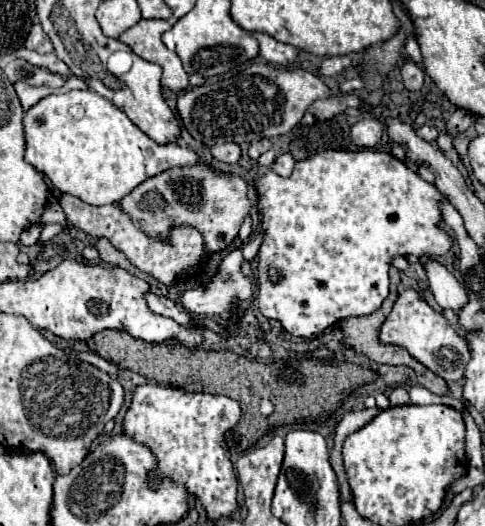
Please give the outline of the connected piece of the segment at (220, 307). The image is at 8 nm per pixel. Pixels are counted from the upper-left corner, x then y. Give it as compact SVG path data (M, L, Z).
M240 249L228 253L206 289L190 289L180 297L180 305L184 307L184 311L192 315L222 315L230 311L234 299L250 301L254 285L242 275L240 263Z

